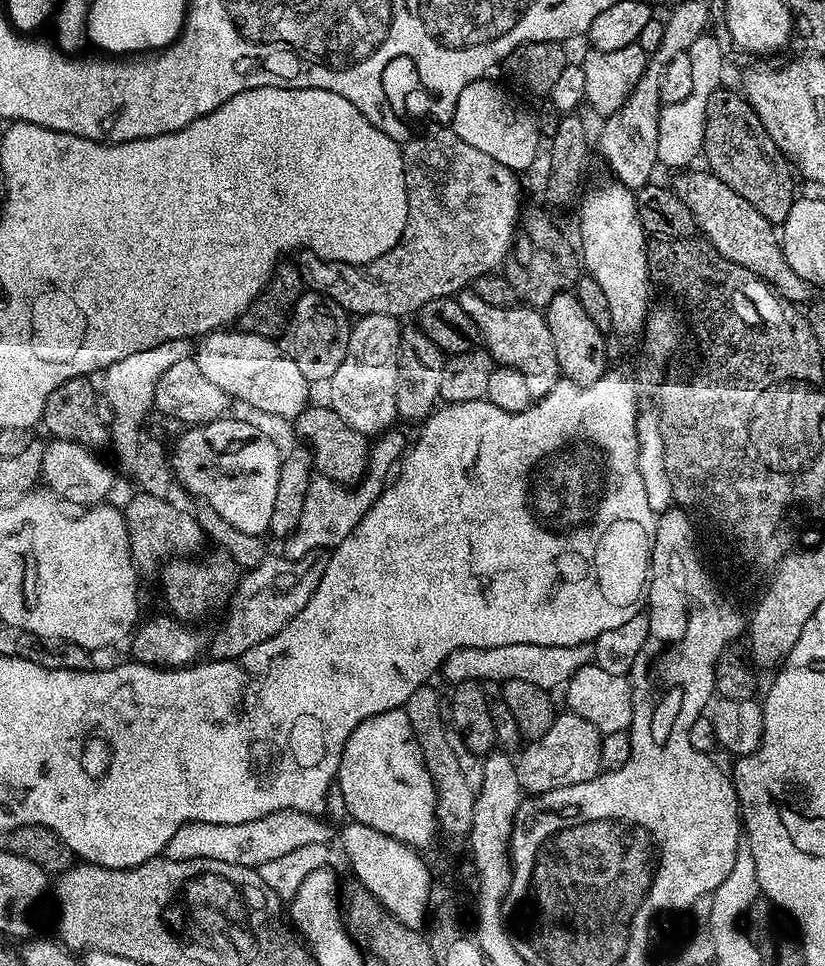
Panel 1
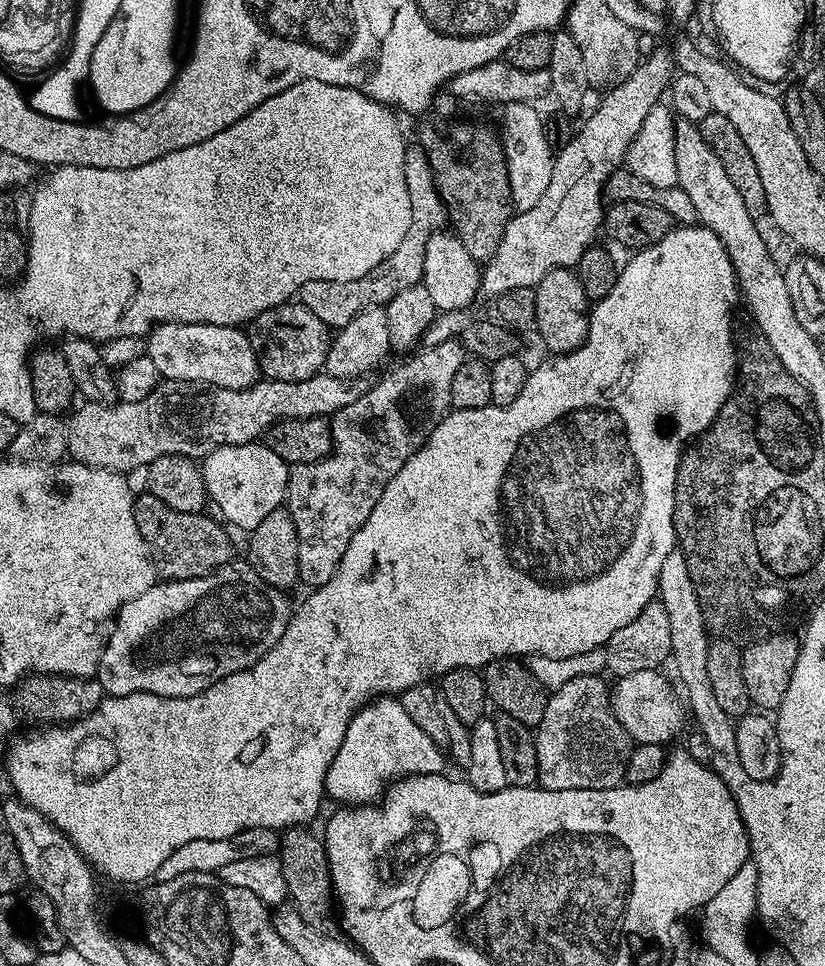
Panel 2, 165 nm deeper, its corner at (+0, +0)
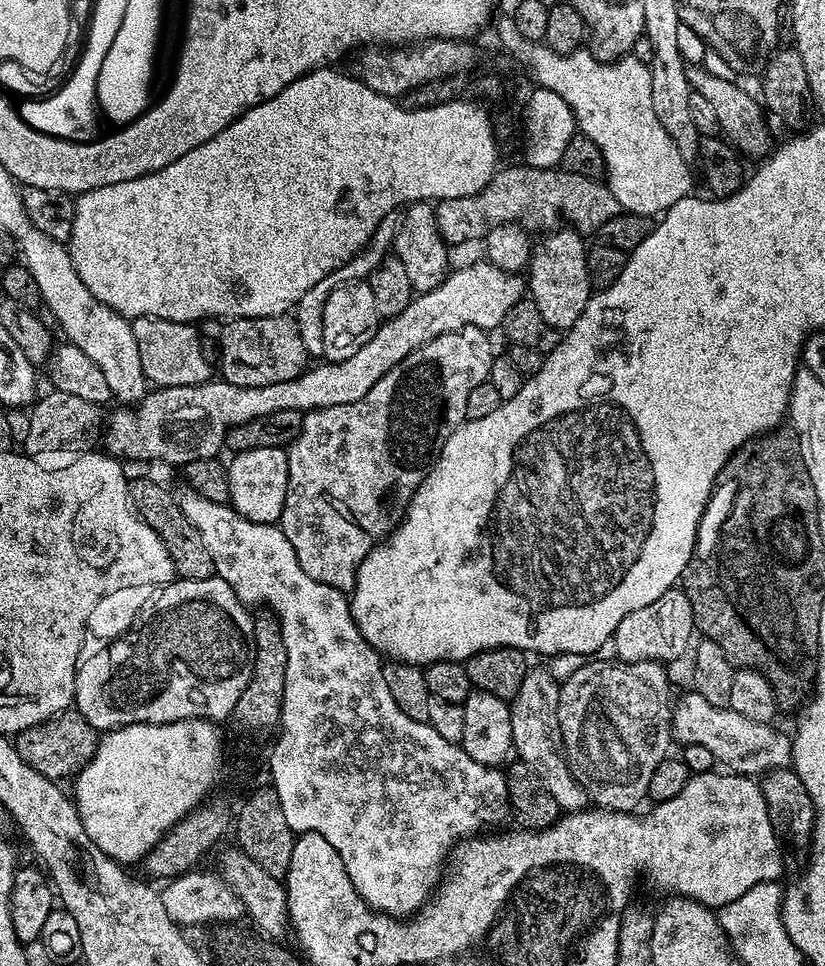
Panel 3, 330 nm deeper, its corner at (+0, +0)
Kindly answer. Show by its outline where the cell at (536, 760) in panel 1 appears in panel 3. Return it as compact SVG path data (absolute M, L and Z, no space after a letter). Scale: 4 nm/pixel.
M592 658L584 663L578 670L574 670L574 674L570 674L560 685L560 701L558 702L558 722L562 730L562 742L564 743L564 757L568 760L568 769L572 772L572 776L581 784L588 792L589 801L595 807L605 809L609 812L632 812L640 803L648 800L648 791L650 790L650 778L654 775L654 770L658 770L658 766L663 760L669 759L668 752L674 745L674 737L672 735L672 710L674 707L674 695L672 696L672 680L668 677L668 672L663 663L658 660L647 660L646 662L626 662L625 660L617 660L609 658L609 660L596 660L600 658Z

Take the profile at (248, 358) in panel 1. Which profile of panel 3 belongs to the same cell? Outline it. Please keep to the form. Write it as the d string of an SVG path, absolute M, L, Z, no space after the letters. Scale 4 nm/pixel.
M138 316L131 321L131 325L134 342L138 342L138 358L142 358L142 370L149 385L156 388L194 386L213 379L213 365L212 368L208 365L204 348L200 345L201 333L197 329L196 333L192 324L179 324L153 316Z

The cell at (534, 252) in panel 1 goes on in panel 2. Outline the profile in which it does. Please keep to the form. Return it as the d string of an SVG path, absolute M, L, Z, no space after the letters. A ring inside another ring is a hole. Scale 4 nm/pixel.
M460 120L457 124L428 124L420 132L419 147L423 148L428 165L436 178L436 188L444 201L447 215L456 223L455 235L466 246L470 258L486 262L498 250L508 221L514 215L506 154L499 135L484 124ZM456 140L472 140L468 157L456 164Z

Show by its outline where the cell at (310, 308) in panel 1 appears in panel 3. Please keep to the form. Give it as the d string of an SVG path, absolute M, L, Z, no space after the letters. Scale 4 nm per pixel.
M291 315L282 316L237 316L235 318L209 318L203 321L202 332L216 343L220 351L219 379L230 382L234 386L274 386L274 382L290 382L298 378L309 367L310 357L306 346L302 346L302 336L298 334L298 326Z

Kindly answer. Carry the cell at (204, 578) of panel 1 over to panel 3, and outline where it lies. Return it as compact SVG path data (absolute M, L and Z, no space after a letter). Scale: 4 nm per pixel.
M153 478L133 480L130 484L130 499L140 517L144 519L162 538L166 550L176 567L176 574L182 580L205 580L216 575L214 558L210 558L210 550L206 548L206 542L202 540L202 534L182 514L180 505L175 495L171 496L158 481Z

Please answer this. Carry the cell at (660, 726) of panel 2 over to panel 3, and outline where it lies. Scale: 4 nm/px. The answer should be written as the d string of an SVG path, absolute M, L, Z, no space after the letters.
M688 690L684 697L675 701L672 710L672 735L681 745L701 744L714 754L717 765L723 766L729 773L749 778L763 777L765 772L774 772L786 768L792 762L792 736L789 733L779 732L772 724L754 722L750 718L742 718L733 708L719 708L710 706L702 694Z

